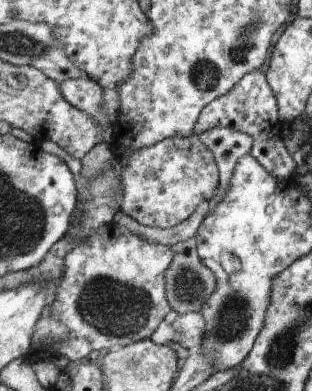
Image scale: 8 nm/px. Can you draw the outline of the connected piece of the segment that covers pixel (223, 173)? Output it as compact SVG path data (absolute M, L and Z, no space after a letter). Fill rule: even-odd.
M213 128L200 135L201 141L211 150L220 171L220 184L218 191L210 200L211 210L222 202L235 166L247 154L252 153L254 139L245 132L233 128Z

